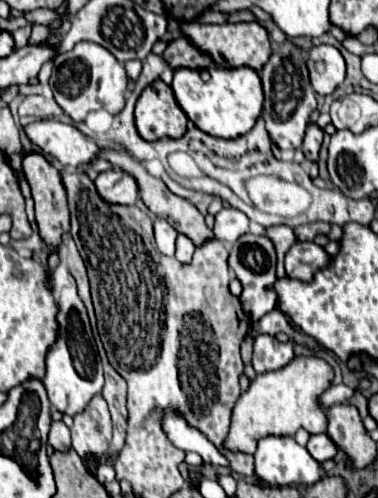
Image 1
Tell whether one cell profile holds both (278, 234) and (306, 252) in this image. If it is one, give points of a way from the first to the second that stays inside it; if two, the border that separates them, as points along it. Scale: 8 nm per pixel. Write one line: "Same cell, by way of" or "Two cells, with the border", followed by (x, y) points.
Two cells, with the border (287, 276), (287, 272), (285, 271), (284, 258), (287, 254), (287, 251), (289, 251), (289, 249), (291, 248), (291, 245), (294, 245), (297, 242)

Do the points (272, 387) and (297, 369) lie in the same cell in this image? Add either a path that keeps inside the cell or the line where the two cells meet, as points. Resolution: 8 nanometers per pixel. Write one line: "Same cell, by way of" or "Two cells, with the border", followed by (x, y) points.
Same cell, by way of (284, 378)

